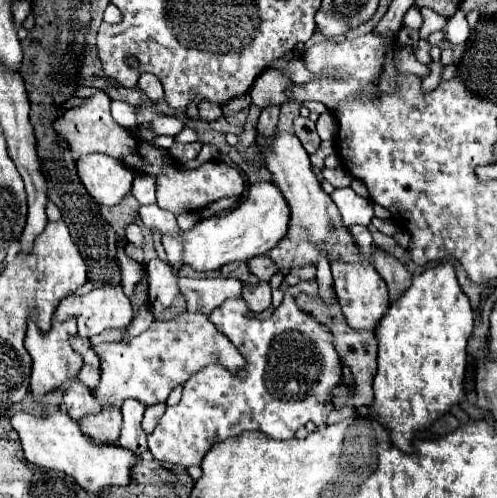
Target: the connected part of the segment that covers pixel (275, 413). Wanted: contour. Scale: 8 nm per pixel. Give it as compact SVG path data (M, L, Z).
M317 279L303 281L303 283L297 283L297 285L289 287L289 289L285 291L285 297L283 297L281 305L279 305L279 307L275 309L275 313L271 315L271 319L261 321L263 333L259 333L259 319L249 311L249 305L247 305L247 301L245 301L243 297L231 297L231 299L227 299L219 309L215 309L215 311L209 315L209 321L217 327L219 333L223 333L223 335L239 349L239 353L245 357L247 363L245 363L245 367L243 367L237 375L231 375L227 369L221 369L221 367L217 367L219 371L207 371L207 369L203 369L203 371L197 371L195 377L191 377L191 379L185 383L183 389L191 389L191 397L181 397L181 401L179 401L177 405L167 407L165 415L161 417L161 423L155 427L155 431L153 431L153 433L149 435L149 439L147 439L147 441L149 441L149 451L153 453L155 459L159 459L159 461L169 461L169 463L175 463L175 465L181 465L181 467L201 465L205 453L207 453L215 443L221 443L221 441L225 441L227 437L239 435L239 433L243 433L243 431L263 431L263 433L267 433L267 435L273 437L273 439L291 439L291 437L295 437L295 431L297 431L301 425L305 425L307 421L313 421L317 427L325 423L327 413L331 411L331 395L329 395L329 389L331 389L331 385L337 385L337 383L339 383L339 377L341 377L341 363L339 363L339 357L337 357L337 353L335 353L335 349L333 349L333 337L331 337L329 329L325 329L323 325L315 325L315 321L309 319L309 317L295 305L295 295L297 295L297 293L309 293L309 295L315 297L315 295L317 295Z

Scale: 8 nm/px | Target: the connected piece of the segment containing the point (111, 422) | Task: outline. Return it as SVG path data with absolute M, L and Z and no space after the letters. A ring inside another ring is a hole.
M117 405L101 407L99 413L83 417L81 425L83 425L83 433L87 433L99 445L117 441L121 427L121 407Z

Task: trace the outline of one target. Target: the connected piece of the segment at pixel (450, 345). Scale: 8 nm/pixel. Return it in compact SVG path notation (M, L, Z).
M451 261L415 273L411 287L405 293L401 293L399 299L391 301L387 313L379 321L375 329L379 343L377 373L373 381L375 405L371 405L371 409L373 413L377 413L377 421L381 421L391 431L391 441L401 451L411 453L413 433L429 427L439 415L449 411L451 405L459 403L465 397L463 377L467 367L467 339L471 335L471 329L473 329L471 305L467 295L459 287L455 267Z

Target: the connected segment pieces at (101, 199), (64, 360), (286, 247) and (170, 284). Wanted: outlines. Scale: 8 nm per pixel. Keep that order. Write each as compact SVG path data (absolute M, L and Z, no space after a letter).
M91 153L77 161L77 173L87 193L101 205L117 205L131 191L135 173L119 161Z
M71 317L67 321L53 321L51 329L45 331L45 333L37 327L35 321L29 319L29 329L27 329L27 337L25 337L25 349L29 351L29 355L33 359L33 365L31 365L31 391L35 395L43 395L43 393L47 393L51 389L63 387L67 379L71 379L73 375L79 373L79 369L83 365L83 359L69 343L69 337L75 335L75 333L77 333L75 317Z
M275 131L271 137L259 141L263 147L263 163L273 173L273 181L279 185L281 193L287 195L287 201L291 205L291 225L283 241L279 241L277 247L269 251L269 257L277 263L277 267L283 273L289 273L295 265L307 265L317 263L319 249L317 245L325 245L329 259L341 259L341 261L359 261L359 253L355 251L355 241L351 241L351 235L347 227L339 221L339 211L335 209L335 203L331 197L321 189L311 163L309 155L303 149L301 141L287 131Z
M153 259L147 263L147 279L149 279L149 305L153 313L167 309L171 301L179 295L177 277L171 271L171 267L159 259Z

